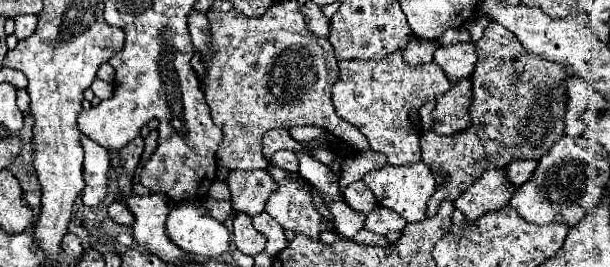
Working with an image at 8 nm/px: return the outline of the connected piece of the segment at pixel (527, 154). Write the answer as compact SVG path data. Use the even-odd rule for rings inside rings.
M497 22L485 28L475 48L477 64L471 76L473 102L469 106L471 126L451 136L421 134L421 162L425 162L435 176L445 174L445 180L437 184L435 194L427 202L429 216L437 212L443 200L457 200L483 172L505 168L513 160L539 160L563 136L565 68L529 54L515 34Z

